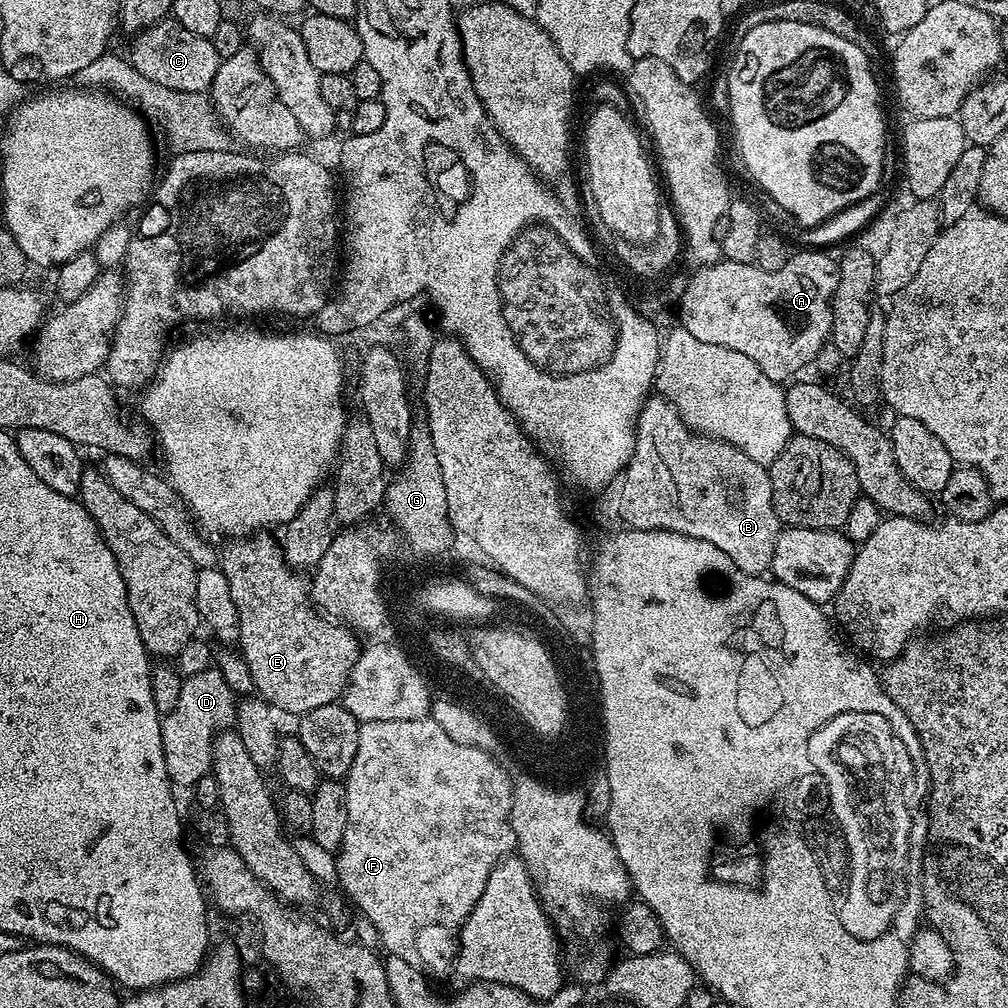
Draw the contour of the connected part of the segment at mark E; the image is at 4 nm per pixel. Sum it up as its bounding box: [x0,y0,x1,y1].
[218,534,362,718]

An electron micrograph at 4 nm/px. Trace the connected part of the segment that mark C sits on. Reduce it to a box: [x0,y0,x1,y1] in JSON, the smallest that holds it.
[126,18,221,92]

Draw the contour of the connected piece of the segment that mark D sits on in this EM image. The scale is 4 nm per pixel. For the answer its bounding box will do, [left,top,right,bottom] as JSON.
[160,666,237,789]

